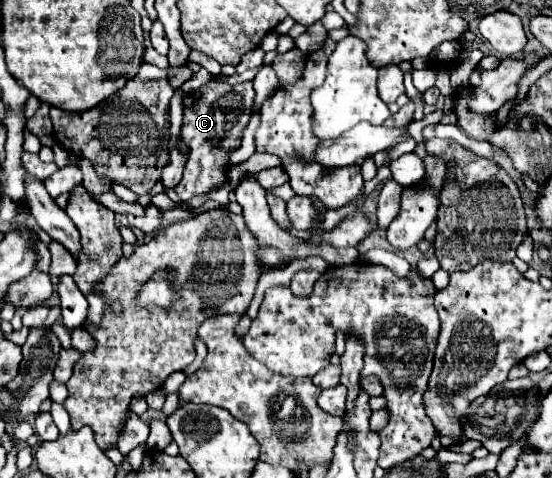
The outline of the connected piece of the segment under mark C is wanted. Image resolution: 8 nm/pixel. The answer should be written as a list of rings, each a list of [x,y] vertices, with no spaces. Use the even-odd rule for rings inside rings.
[[[208,81],[204,87],[192,91],[184,97],[184,141],[190,147],[190,157],[184,169],[182,181],[176,185],[178,197],[188,203],[196,195],[212,191],[220,181],[224,181],[224,169],[230,153],[242,143],[242,131],[250,123],[254,109],[254,89],[252,81],[230,85],[222,81]]]

